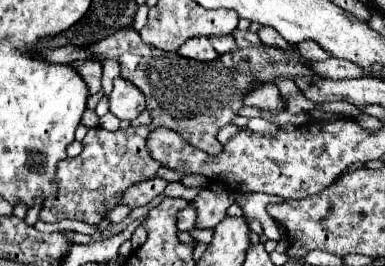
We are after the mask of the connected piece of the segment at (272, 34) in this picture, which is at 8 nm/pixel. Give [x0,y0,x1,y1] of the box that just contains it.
[258,26,290,48]

